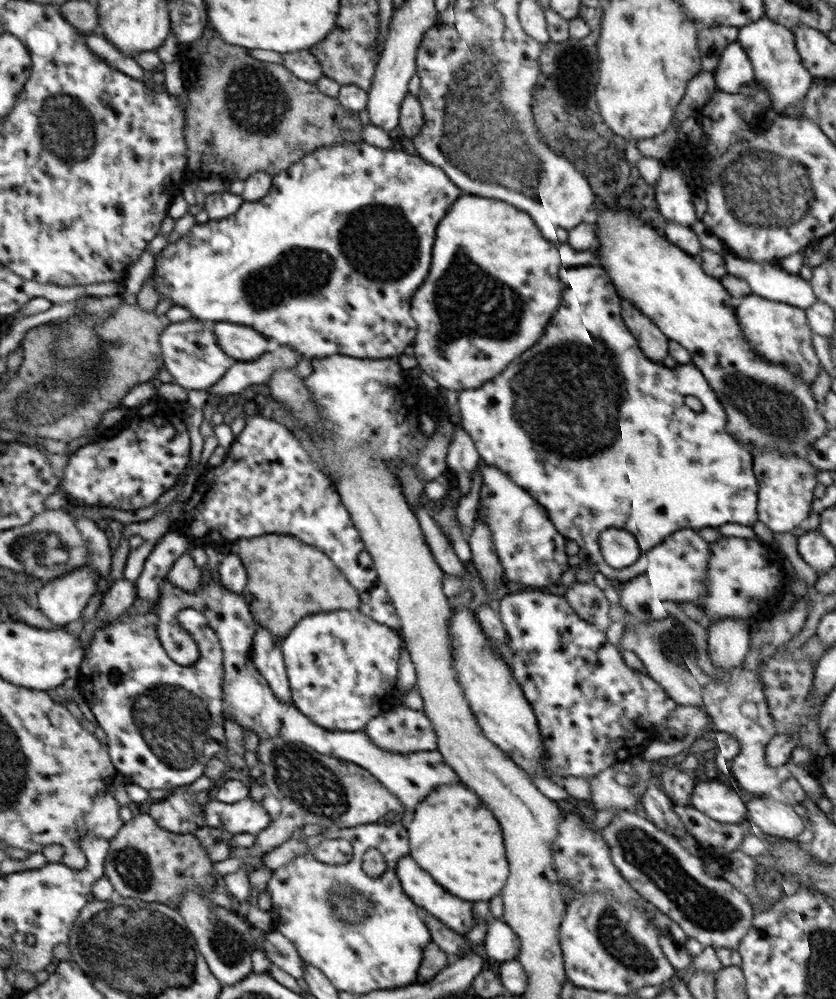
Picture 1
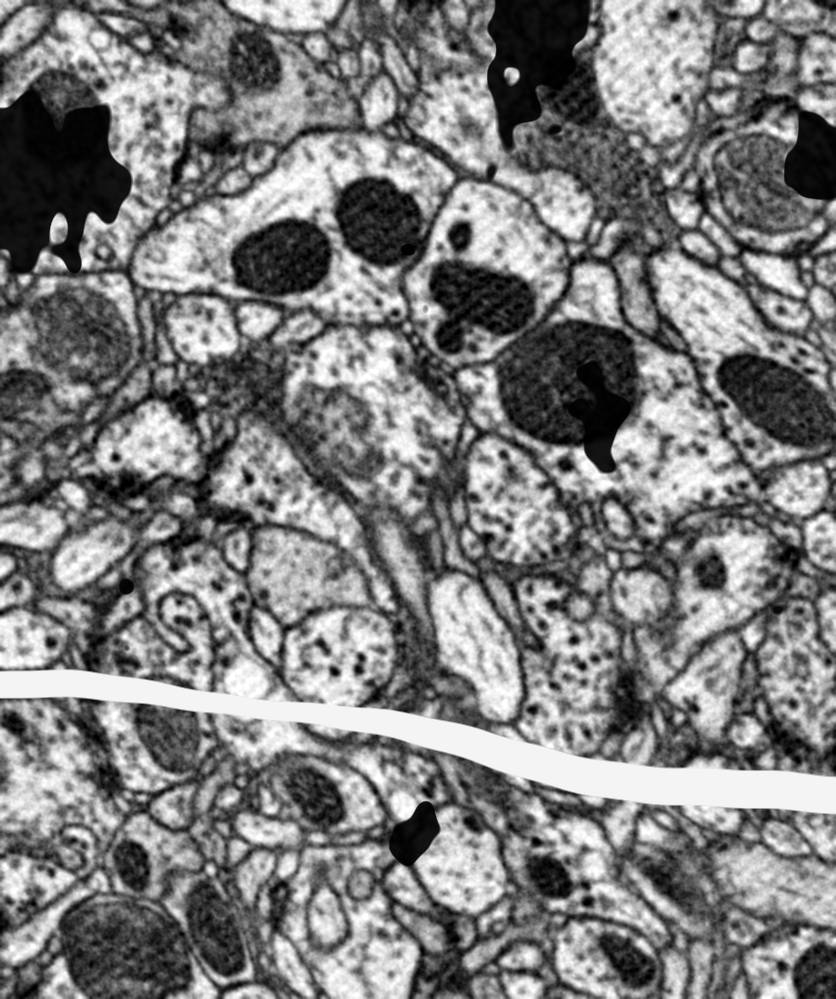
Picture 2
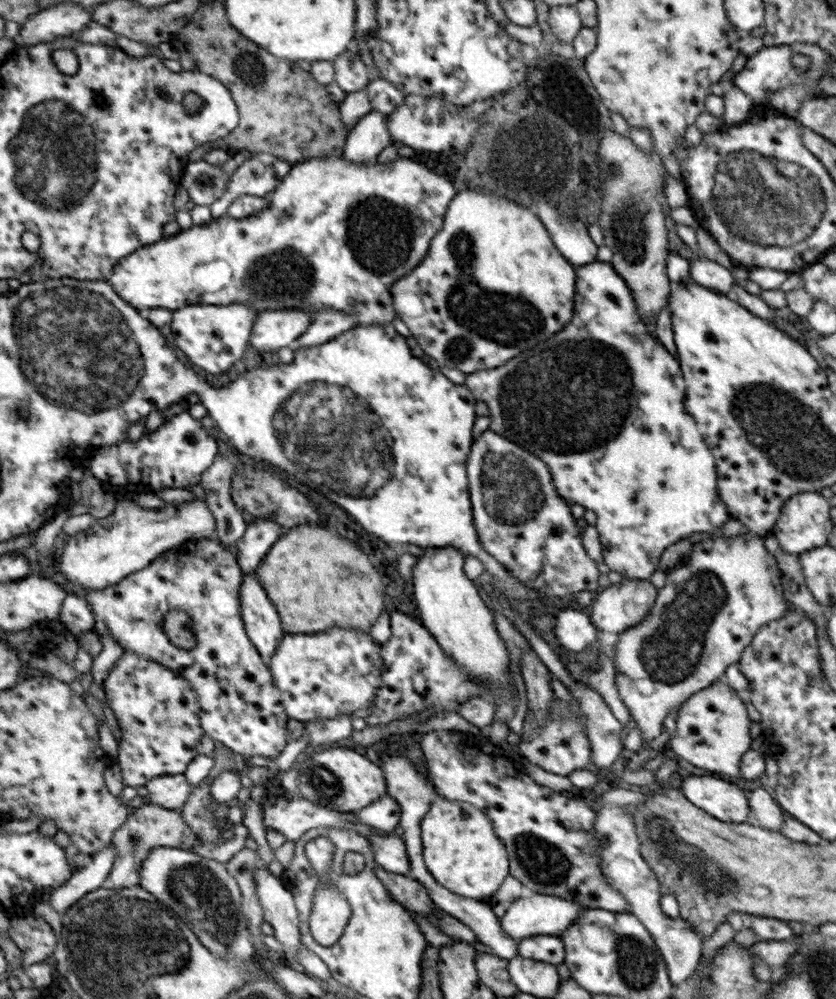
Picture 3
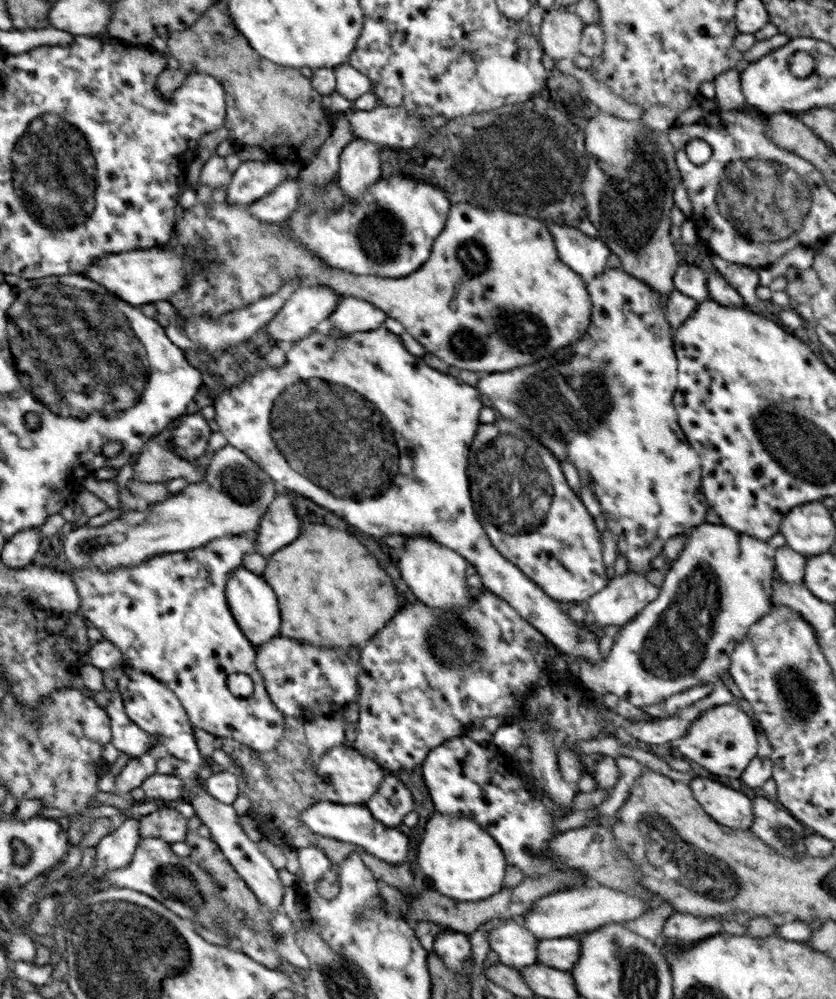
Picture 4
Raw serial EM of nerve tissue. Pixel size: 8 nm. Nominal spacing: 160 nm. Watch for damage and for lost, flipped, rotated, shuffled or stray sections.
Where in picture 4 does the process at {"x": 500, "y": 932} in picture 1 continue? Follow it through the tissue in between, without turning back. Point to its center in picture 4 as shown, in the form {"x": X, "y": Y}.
{"x": 564, "y": 954}

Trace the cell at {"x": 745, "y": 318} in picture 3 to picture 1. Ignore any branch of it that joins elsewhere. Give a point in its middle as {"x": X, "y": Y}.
{"x": 767, "y": 406}

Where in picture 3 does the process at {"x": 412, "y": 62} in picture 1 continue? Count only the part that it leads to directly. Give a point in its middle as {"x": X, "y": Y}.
{"x": 368, "y": 138}

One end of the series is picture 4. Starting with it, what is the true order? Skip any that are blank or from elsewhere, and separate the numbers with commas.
4, 3, 2, 1

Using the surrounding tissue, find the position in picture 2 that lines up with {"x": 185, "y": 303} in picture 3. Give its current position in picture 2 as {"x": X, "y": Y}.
{"x": 187, "y": 288}

